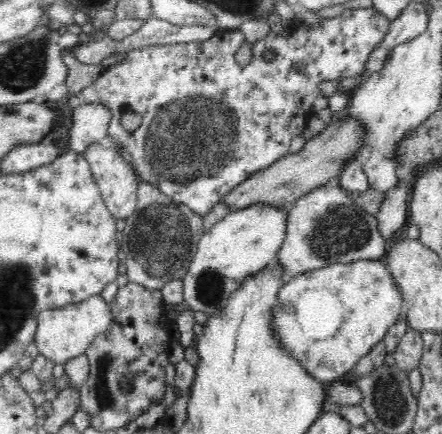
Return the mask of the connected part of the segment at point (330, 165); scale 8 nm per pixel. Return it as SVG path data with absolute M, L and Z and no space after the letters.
M346 113L335 118L330 124L310 140L296 153L283 156L265 170L251 175L245 182L239 183L233 191L223 197L223 202L230 211L247 207L248 204L274 204L280 208L291 208L295 201L317 187L338 181L346 163L359 158L361 147L365 145L366 130L362 120Z

